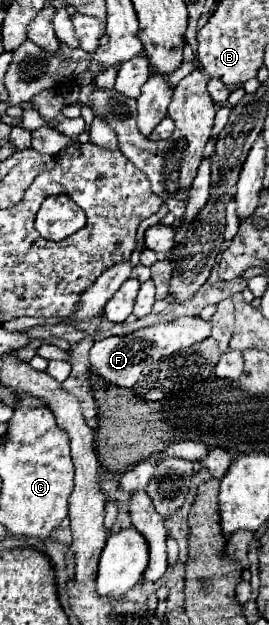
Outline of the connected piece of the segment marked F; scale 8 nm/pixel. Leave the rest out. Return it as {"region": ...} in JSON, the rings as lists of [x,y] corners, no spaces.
{"region":[[[184,316],[184,318],[178,318],[170,324],[156,324],[156,326],[150,326],[150,328],[126,334],[126,336],[104,338],[104,340],[96,342],[90,350],[92,372],[102,376],[104,380],[116,384],[116,386],[132,388],[140,380],[140,374],[146,366],[150,366],[152,362],[156,362],[164,356],[174,354],[176,350],[190,348],[192,344],[202,342],[204,338],[210,336],[210,330],[212,330],[212,326],[210,326],[208,320],[202,320],[200,316],[196,316],[196,318]]]}

